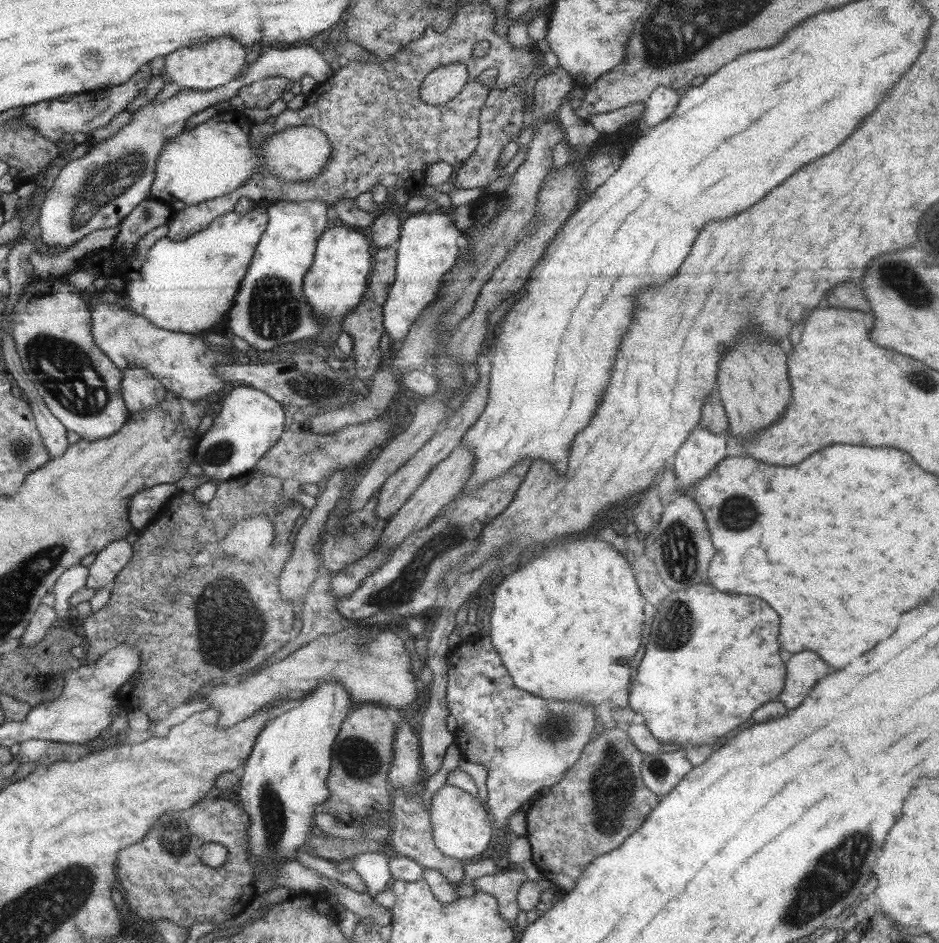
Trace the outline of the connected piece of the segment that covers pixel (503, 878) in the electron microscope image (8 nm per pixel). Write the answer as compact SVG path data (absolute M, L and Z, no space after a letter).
M503 865L500 872L474 880L474 888L483 890L496 898L500 916L511 923L516 920L520 912L517 896L522 881L526 880L528 879L524 872L516 865Z

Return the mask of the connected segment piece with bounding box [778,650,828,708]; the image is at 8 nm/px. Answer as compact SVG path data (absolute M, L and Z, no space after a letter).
M808 650L794 654L786 662L786 682L782 694L778 696L780 702L786 708L796 708L804 700L808 690L816 684L816 680L824 674L828 674L828 666L824 660L820 660L818 654Z

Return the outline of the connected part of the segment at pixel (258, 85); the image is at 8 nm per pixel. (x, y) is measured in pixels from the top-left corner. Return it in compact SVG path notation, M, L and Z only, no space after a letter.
M284 76L270 77L242 86L237 95L244 100L248 108L268 108L275 100L282 98L288 81Z

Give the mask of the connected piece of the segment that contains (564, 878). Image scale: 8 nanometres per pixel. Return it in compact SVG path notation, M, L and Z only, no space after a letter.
M601 729L584 748L576 764L566 772L565 778L560 778L560 782L552 785L548 794L544 794L544 798L534 802L534 805L531 804L526 811L526 837L531 846L532 862L545 879L550 880L564 893L576 886L577 879L586 869L588 862L592 862L600 854L618 848L634 830L640 828L650 810L658 805L660 796L654 794L642 780L641 767L644 756L644 753L635 748L624 729Z

